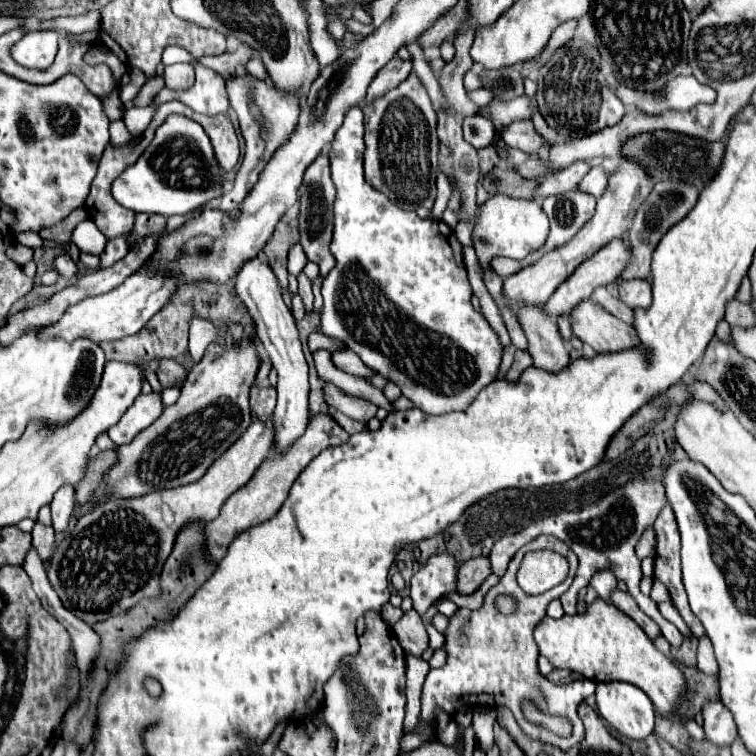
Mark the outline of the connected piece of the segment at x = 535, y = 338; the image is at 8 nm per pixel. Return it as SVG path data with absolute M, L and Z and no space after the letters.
M543 305L523 307L523 311L519 311L519 323L529 341L527 351L533 357L535 367L559 371L569 363L569 351L559 335L555 321L543 315Z

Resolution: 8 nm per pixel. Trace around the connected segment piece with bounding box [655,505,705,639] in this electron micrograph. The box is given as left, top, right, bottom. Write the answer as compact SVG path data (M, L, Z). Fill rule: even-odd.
M665 505L663 511L659 513L655 521L655 533L657 533L657 557L655 557L655 577L663 581L669 589L671 601L681 613L683 621L689 625L695 637L703 637L703 625L695 615L691 615L689 603L687 603L687 593L681 581L681 541L679 541L679 529L675 523L675 515L671 511L671 505Z

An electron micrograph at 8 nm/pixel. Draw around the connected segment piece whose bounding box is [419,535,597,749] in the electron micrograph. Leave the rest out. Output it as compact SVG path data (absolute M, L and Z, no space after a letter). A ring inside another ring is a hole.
M539 535L537 539L533 539L531 543L527 543L523 547L523 553L517 553L511 563L509 563L509 569L507 573L501 577L501 581L489 589L489 593L485 595L485 603L481 609L477 611L469 611L469 609L459 609L451 619L449 619L449 627L445 631L445 637L447 637L447 643L445 643L445 649L447 649L447 663L445 667L441 669L431 669L427 679L425 679L425 685L423 685L423 697L421 697L421 717L419 717L419 727L425 727L429 723L435 721L435 709L443 709L443 711L457 711L461 707L461 703L465 703L468 698L475 699L477 695L485 695L485 705L490 703L489 696L491 693L501 693L501 703L507 703L507 707L513 711L519 727L531 737L531 739L539 739L539 741L545 741L545 743L551 743L559 749L569 749L573 745L577 745L583 735L585 735L585 729L581 725L581 719L577 717L577 705L581 701L585 701L587 697L595 695L597 691L597 683L595 681L589 681L589 679L577 679L577 681L571 681L569 685L553 685L549 683L545 677L539 675L537 671L537 657L539 657L539 649L537 649L537 643L533 641L533 627L545 617L545 609L547 605L561 597L573 577L575 577L575 571L577 571L577 559L575 559L575 553L561 541L561 539L555 539L553 535ZM535 549L551 549L551 551L557 551L561 553L563 557L569 559L569 575L567 579L541 593L541 595L527 595L515 581L515 573L519 569L519 563L523 559L523 555L527 551L535 551ZM503 591L515 591L517 595L517 611L511 613L511 615L501 615L495 607L493 607L493 601L497 595L501 595ZM529 701L533 703L541 713L545 715L559 715L559 717L565 717L571 721L573 725L573 733L569 737L559 737L555 733L551 733L549 729L543 729L541 725L535 725L531 721L525 719L523 711L521 711L521 703Z

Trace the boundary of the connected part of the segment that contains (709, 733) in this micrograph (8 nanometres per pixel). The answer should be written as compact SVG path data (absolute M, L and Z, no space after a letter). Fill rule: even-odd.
M707 699L701 707L703 713L703 731L705 731L705 739L713 745L721 743L733 743L735 735L737 735L737 727L733 723L733 715L731 711L727 711L727 707L723 707L721 701L717 699Z

